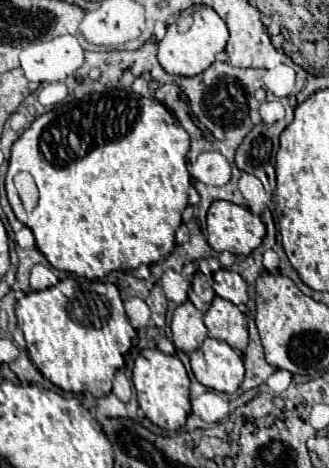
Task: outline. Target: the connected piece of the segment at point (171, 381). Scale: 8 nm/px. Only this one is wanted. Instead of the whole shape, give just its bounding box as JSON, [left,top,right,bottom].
[132,349,190,431]

